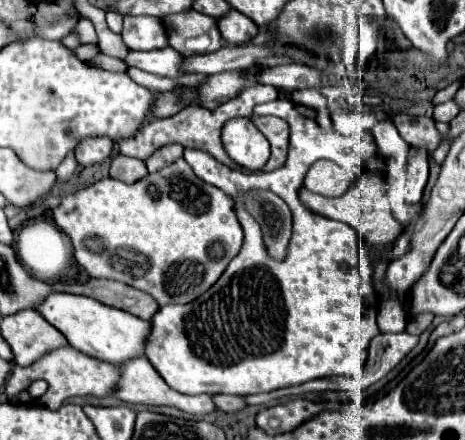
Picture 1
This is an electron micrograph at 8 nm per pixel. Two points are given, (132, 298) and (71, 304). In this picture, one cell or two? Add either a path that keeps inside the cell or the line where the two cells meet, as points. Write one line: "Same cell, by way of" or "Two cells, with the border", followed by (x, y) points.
Two cells, with the border (48, 292), (64, 292), (92, 297), (92, 299), (96, 299), (96, 301), (100, 301), (104, 305), (127, 311), (144, 321), (150, 322)

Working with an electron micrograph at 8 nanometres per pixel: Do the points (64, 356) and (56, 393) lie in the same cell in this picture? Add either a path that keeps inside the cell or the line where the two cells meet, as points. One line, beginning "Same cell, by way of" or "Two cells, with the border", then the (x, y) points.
Same cell, by way of (56, 362)

